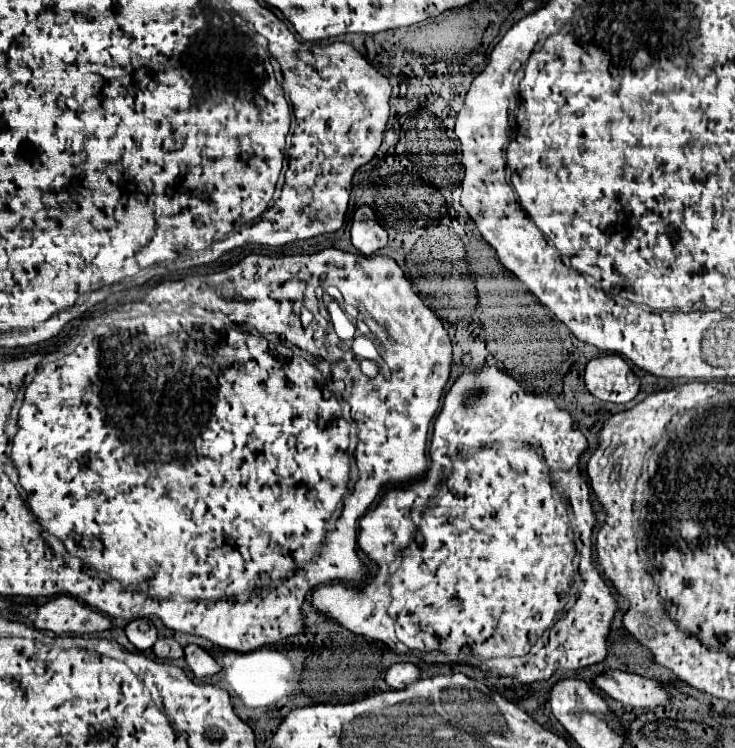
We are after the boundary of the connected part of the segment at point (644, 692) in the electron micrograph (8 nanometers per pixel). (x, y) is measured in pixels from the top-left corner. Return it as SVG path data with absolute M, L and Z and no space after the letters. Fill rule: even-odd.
M609 669L603 675L597 675L595 685L609 697L631 707L653 709L667 701L667 693L657 679L647 679L619 669Z

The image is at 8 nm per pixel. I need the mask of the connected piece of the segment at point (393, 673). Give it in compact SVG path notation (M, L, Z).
M395 663L387 669L385 681L391 689L403 689L409 683L415 683L421 675L421 669L413 663Z

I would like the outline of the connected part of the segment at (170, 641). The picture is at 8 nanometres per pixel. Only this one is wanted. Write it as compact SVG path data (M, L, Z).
M165 637L165 639L157 639L157 643L153 645L153 653L159 659L179 659L183 657L183 647L173 637Z

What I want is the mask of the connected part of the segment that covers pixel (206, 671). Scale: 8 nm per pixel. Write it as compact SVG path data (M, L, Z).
M187 645L185 659L187 659L187 665L191 667L191 671L195 673L195 677L199 677L199 679L207 677L207 675L215 675L221 671L217 661L199 645Z

